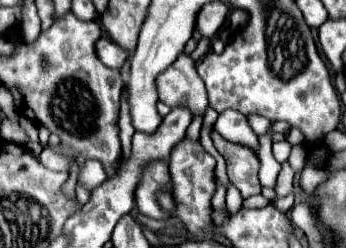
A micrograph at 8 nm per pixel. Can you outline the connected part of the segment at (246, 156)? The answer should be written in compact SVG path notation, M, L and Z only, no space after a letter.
M212 130L212 140L214 140L216 150L224 156L228 164L230 182L240 190L242 198L260 194L260 182L258 182L260 160L256 152L244 144L236 144L222 138L216 130Z

